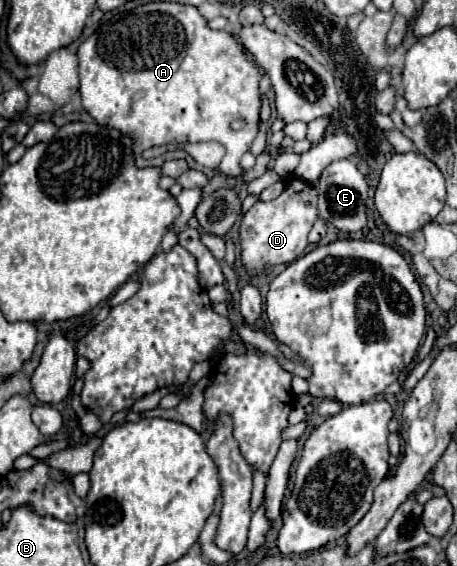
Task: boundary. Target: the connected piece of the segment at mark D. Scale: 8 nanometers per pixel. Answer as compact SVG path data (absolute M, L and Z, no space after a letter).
M290 176L282 194L270 202L256 202L242 217L239 228L241 259L251 277L260 276L276 264L290 264L300 258L308 246L308 232L318 218L318 188L296 176Z

